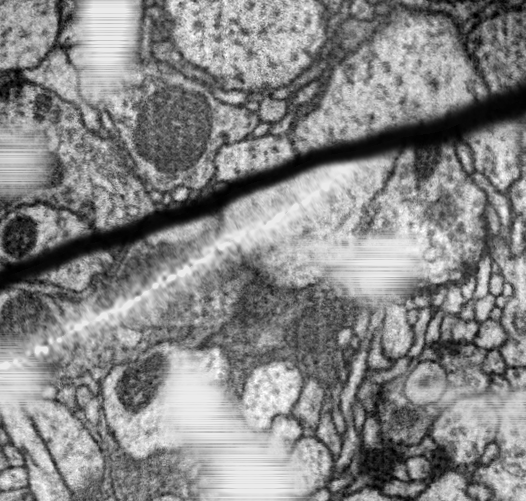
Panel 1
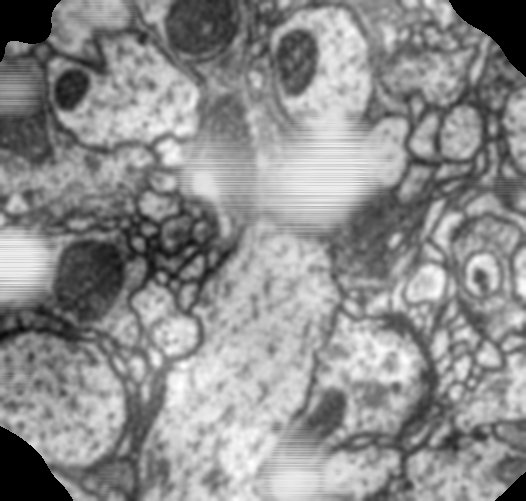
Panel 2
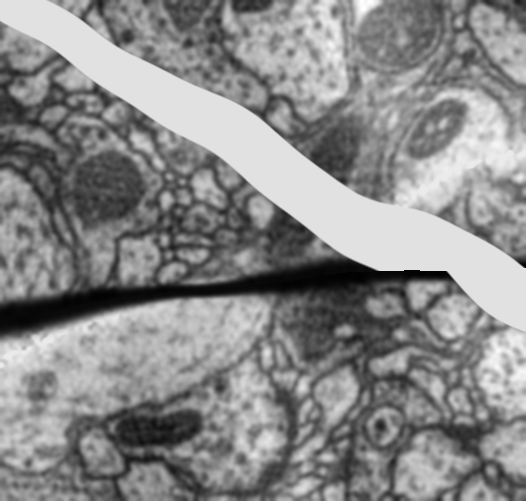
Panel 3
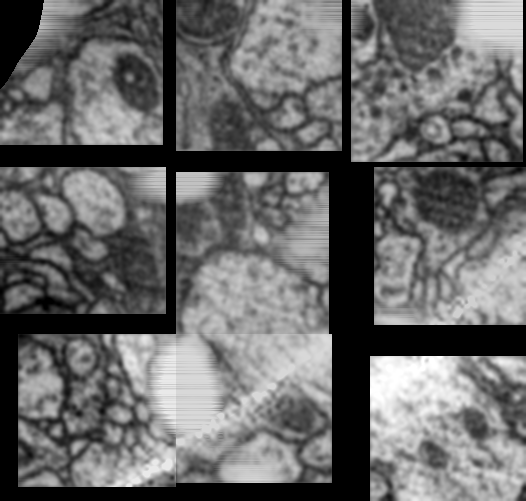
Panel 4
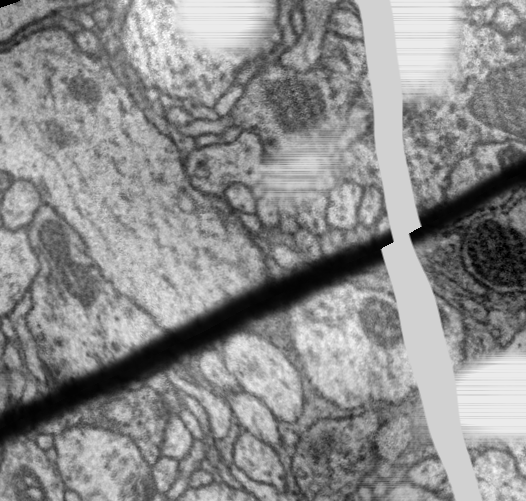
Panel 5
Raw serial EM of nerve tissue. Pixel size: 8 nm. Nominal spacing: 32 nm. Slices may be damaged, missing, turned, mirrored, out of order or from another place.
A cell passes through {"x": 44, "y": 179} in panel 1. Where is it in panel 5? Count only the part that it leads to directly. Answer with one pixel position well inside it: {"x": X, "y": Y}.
{"x": 481, "y": 88}

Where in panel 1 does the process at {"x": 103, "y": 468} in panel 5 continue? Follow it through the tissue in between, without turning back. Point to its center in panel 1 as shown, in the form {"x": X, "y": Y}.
{"x": 464, "y": 430}

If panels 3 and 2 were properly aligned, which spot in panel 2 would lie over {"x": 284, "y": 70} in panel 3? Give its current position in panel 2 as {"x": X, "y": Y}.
{"x": 142, "y": 116}

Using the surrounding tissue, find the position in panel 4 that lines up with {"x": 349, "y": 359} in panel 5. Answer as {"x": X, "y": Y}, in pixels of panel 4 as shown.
{"x": 111, "y": 122}

